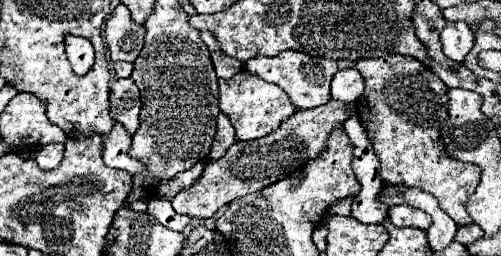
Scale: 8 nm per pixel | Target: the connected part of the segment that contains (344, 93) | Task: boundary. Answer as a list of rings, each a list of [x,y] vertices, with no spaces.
[[[356,68],[338,70],[332,78],[332,98],[342,102],[356,102],[364,92],[364,78]]]

